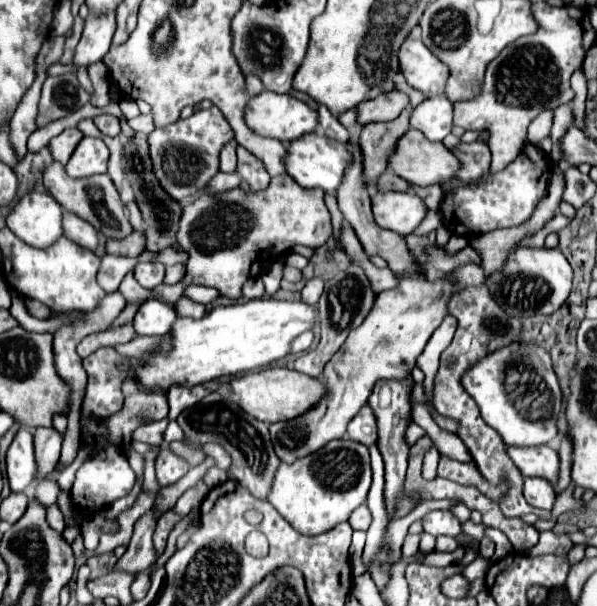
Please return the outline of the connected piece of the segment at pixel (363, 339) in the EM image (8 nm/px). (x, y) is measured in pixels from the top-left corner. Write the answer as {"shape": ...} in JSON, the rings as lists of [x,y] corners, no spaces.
{"shape":[[[351,140],[345,144],[349,154],[353,156],[349,168],[345,170],[343,182],[337,188],[337,202],[339,210],[343,212],[345,220],[355,230],[359,242],[363,244],[365,252],[373,252],[387,260],[391,272],[399,278],[397,288],[385,290],[375,298],[375,304],[369,312],[369,316],[363,320],[359,328],[355,328],[345,344],[339,348],[339,352],[327,362],[323,376],[327,382],[327,394],[325,398],[307,414],[289,420],[271,424],[271,442],[275,448],[275,454],[281,462],[293,464],[295,460],[309,456],[311,452],[317,452],[327,442],[335,438],[343,438],[349,420],[359,412],[359,408],[367,402],[375,382],[379,378],[403,378],[407,372],[415,366],[415,358],[423,352],[429,336],[439,328],[443,318],[449,314],[447,304],[451,294],[457,292],[457,286],[451,284],[449,278],[437,278],[431,282],[423,270],[419,270],[417,258],[407,248],[403,236],[383,230],[375,224],[371,202],[369,202],[369,190],[367,182],[363,178],[363,158],[361,148],[357,140]]]}

